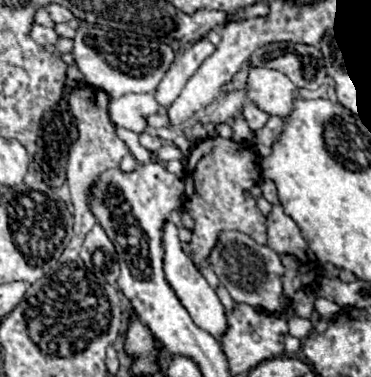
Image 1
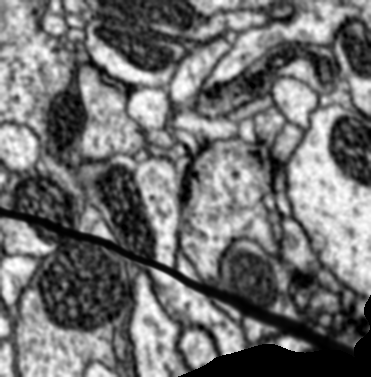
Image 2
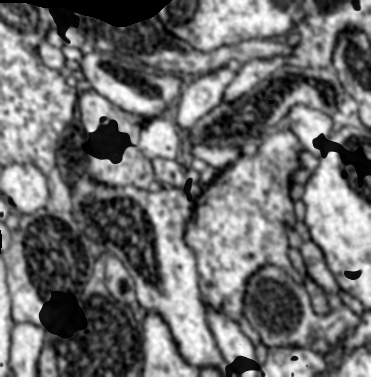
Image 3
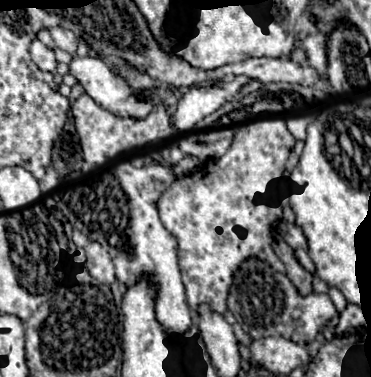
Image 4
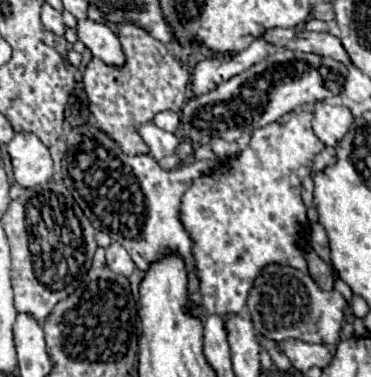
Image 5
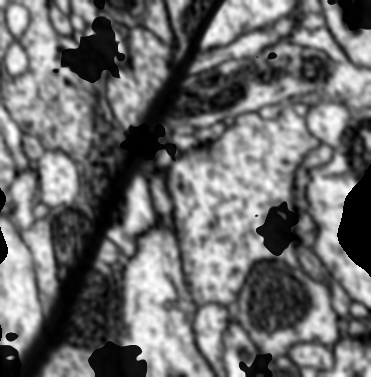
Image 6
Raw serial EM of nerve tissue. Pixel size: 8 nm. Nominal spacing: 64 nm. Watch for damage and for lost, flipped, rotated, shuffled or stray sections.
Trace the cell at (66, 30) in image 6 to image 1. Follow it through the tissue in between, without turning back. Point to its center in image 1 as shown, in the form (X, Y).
(43, 35)

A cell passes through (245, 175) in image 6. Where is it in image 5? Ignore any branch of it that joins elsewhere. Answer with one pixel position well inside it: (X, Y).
(249, 213)

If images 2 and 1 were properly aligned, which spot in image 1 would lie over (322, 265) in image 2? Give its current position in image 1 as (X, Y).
(317, 258)

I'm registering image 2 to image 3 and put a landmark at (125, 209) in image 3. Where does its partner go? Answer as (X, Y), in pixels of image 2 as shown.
(114, 173)

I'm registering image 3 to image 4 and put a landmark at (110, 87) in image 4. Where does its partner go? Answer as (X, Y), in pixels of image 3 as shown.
(113, 79)

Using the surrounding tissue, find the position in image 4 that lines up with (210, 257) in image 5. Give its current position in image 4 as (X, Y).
(190, 260)

